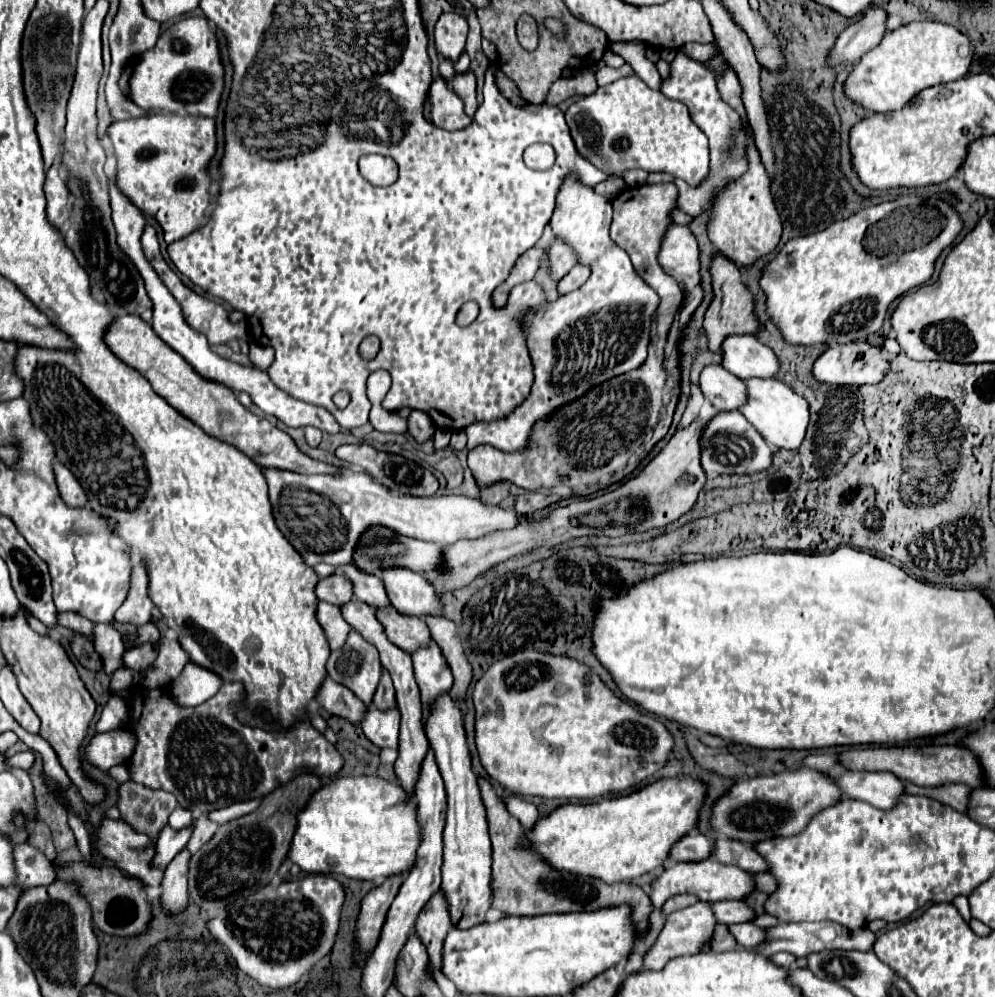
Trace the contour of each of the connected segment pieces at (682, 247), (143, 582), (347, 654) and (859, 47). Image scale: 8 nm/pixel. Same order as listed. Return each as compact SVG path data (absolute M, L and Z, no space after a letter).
M670 225L664 241L662 241L662 249L660 249L660 265L662 269L672 275L684 289L686 293L686 299L684 299L684 305L680 307L678 315L676 315L676 321L674 321L674 329L678 333L682 333L686 329L686 325L690 323L696 307L702 303L704 299L704 289L702 289L702 275L700 275L700 247L698 247L698 241L696 237L692 235L692 231L688 227L682 227L682 225Z
M136 559L128 599L116 611L114 619L120 621L120 623L142 625L142 623L150 621L152 607L154 607L154 603L148 599L148 567L146 567L144 561Z
M350 631L346 645L340 651L332 651L328 673L330 679L342 683L358 699L370 705L382 675L378 651L360 633Z
M872 5L868 13L862 15L862 19L854 21L850 27L846 27L838 41L836 47L832 49L832 67L842 67L850 63L858 63L864 53L874 49L882 37L886 35L886 11L882 7Z

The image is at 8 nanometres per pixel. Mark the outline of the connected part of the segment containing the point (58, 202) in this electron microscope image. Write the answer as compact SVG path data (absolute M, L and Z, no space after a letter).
M58 161L46 173L44 191L46 191L46 201L48 201L48 205L46 205L48 221L56 229L62 229L64 221L70 215L70 207L68 207L68 191L66 191L64 179L60 175L60 163Z

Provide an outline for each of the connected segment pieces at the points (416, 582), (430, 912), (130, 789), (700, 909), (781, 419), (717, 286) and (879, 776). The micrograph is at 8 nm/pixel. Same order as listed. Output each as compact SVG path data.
M384 569L382 573L384 587L396 611L402 615L428 617L442 615L442 599L434 591L432 583L420 573L410 569Z
M438 891L426 903L426 907L422 909L422 913L416 921L416 935L420 937L420 941L424 943L428 955L430 955L432 973L440 969L442 945L444 945L444 939L450 929L452 929L452 923L450 923L450 915L448 915L448 903L446 903L442 891Z
M132 781L120 787L118 809L122 819L136 831L150 835L154 841L158 839L162 827L168 823L168 817L176 805L178 803L172 793L166 791L154 791Z
M698 901L696 905L690 905L682 911L676 911L676 913L670 913L666 917L666 925L656 941L656 945L652 947L650 953L644 955L644 967L646 969L652 969L652 971L660 971L664 969L664 965L674 959L674 957L682 957L682 955L694 955L694 953L700 953L704 945L708 945L712 941L712 935L714 935L714 929L716 929L718 921L716 917L712 915L712 903L704 903L704 901Z
M748 379L746 387L748 387L748 403L740 409L744 417L756 427L756 431L768 441L772 449L796 451L804 441L806 427L810 421L808 401L778 379Z
M716 253L712 261L712 281L714 281L714 301L706 313L704 329L708 333L710 351L722 355L722 341L728 335L756 335L760 323L754 313L754 293L746 287L740 269L720 253Z
M850 771L842 777L836 777L836 783L842 787L846 797L866 801L878 809L896 807L896 799L904 795L904 781L888 773Z

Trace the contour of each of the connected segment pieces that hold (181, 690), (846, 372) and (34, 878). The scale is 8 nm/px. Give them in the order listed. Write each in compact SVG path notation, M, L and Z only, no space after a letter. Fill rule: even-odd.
M188 663L184 671L168 685L168 693L182 707L196 707L216 695L220 685L222 679L218 675L212 675L212 671L204 671L204 667Z
M832 345L814 363L814 377L832 385L866 385L880 383L888 373L888 359L880 347L862 345Z
M22 843L14 847L16 857L16 873L20 887L40 887L50 885L56 881L56 869L54 863L46 859L46 855L38 849L34 849L30 843Z

